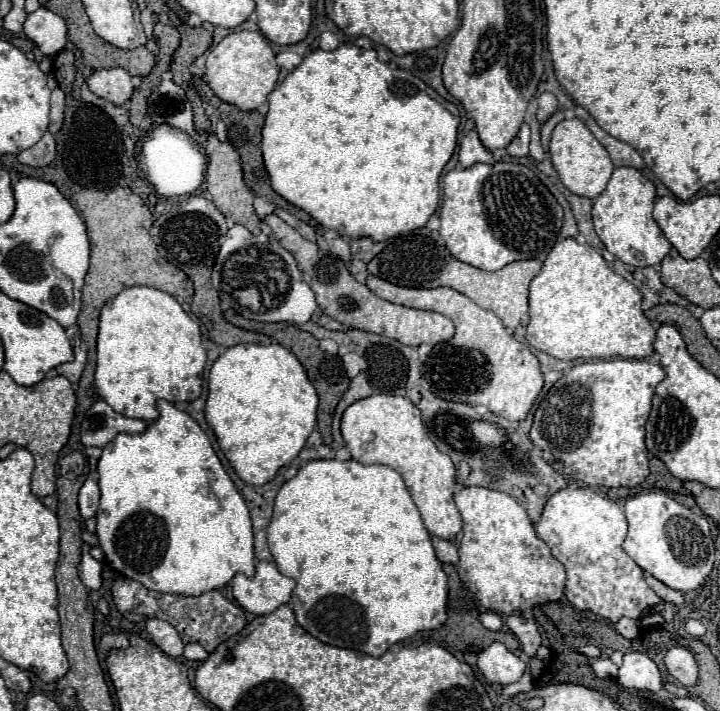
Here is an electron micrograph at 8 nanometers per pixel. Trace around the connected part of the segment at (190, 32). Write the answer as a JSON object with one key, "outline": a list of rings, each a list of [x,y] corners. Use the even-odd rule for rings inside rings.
{"outline":[[[187,23],[179,25],[179,33],[181,45],[173,55],[171,73],[177,85],[187,85],[187,81],[191,79],[189,67],[201,53],[205,53],[211,47],[211,33],[203,27],[189,27]]]}

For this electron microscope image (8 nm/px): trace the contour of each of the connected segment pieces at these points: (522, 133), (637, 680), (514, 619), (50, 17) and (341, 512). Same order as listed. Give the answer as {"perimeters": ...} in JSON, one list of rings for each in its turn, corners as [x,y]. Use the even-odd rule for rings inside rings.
{"perimeters":[[[[523,123],[521,125],[521,129],[519,129],[519,133],[515,135],[515,139],[507,145],[507,153],[509,155],[515,155],[515,157],[523,157],[523,155],[527,155],[529,153],[529,125],[527,123]]],[[[639,651],[625,653],[617,679],[627,689],[639,689],[639,691],[647,689],[647,691],[657,693],[663,687],[661,673],[659,673],[657,665],[647,655],[643,655]]],[[[509,615],[507,627],[519,637],[525,655],[535,657],[537,649],[541,647],[541,633],[537,629],[537,623],[533,619],[525,619],[523,615]]],[[[45,7],[37,9],[35,13],[31,13],[27,17],[23,31],[29,39],[33,39],[37,43],[37,47],[45,55],[59,53],[67,43],[65,21]]],[[[319,459],[319,461],[309,461],[307,465],[303,465],[299,469],[299,473],[289,479],[277,493],[275,497],[275,509],[273,509],[273,519],[267,527],[267,543],[269,543],[269,551],[275,559],[277,569],[295,579],[297,587],[293,589],[293,597],[291,597],[291,607],[295,611],[297,623],[311,633],[313,637],[317,637],[319,641],[327,643],[327,645],[335,645],[335,647],[345,647],[345,649],[353,649],[353,651],[361,651],[367,653],[371,657],[381,657],[393,643],[413,637],[419,631],[431,631],[431,629],[439,629],[445,621],[447,621],[447,575],[441,567],[441,563],[435,557],[435,549],[431,545],[431,537],[429,531],[423,525],[423,519],[417,511],[417,505],[413,503],[403,477],[385,465],[363,465],[359,461],[337,461],[337,459]]]]}

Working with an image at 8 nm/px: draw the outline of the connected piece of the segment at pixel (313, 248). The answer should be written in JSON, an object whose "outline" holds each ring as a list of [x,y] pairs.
{"outline":[[[267,215],[265,221],[273,229],[277,241],[293,253],[293,257],[297,259],[297,267],[303,273],[305,283],[313,289],[321,311],[325,315],[329,315],[331,319],[335,319],[347,327],[363,329],[369,333],[379,333],[379,335],[391,337],[395,341],[401,341],[403,345],[415,345],[415,347],[419,347],[423,343],[427,343],[427,345],[445,343],[453,337],[455,325],[449,317],[445,317],[441,313],[433,313],[433,311],[419,311],[419,309],[395,305],[395,303],[389,303],[389,301],[377,297],[363,283],[357,283],[353,279],[353,275],[347,271],[345,263],[339,257],[321,249],[317,243],[303,239],[293,227],[289,227],[277,215]]]}

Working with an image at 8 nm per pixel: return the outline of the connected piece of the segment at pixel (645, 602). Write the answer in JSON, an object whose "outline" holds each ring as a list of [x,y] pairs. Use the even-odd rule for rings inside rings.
{"outline":[[[565,487],[547,501],[539,523],[535,525],[535,531],[537,537],[549,545],[553,557],[563,563],[567,571],[565,597],[575,609],[591,611],[611,623],[617,623],[621,617],[641,619],[643,611],[649,611],[651,607],[661,603],[661,599],[647,585],[643,569],[621,547],[627,535],[627,519],[623,509],[615,501],[605,499],[603,495],[595,493],[589,487]]]}

